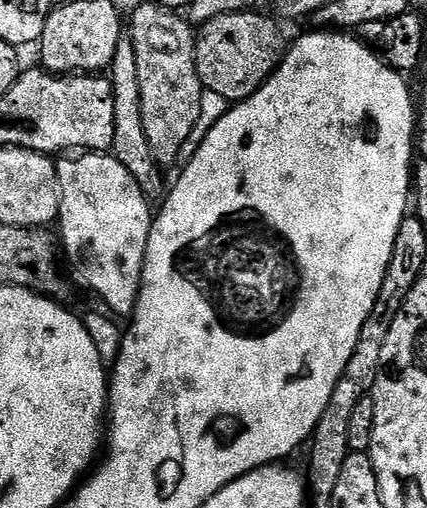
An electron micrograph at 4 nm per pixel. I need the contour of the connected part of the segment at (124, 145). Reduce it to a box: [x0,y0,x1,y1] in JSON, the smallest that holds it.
[109,38,165,200]

